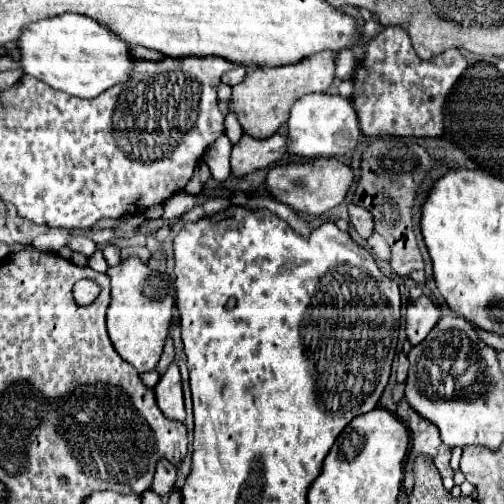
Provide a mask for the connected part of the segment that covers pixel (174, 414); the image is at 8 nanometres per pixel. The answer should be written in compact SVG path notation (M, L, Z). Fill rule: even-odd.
M172 363L166 373L160 377L158 385L154 387L156 401L160 411L174 421L184 421L186 411L184 411L184 395L182 395L182 381L178 373L178 365Z

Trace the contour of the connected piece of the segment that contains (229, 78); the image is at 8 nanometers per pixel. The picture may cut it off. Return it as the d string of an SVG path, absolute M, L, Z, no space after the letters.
M236 67L234 71L230 71L228 75L224 75L224 77L222 77L222 83L226 83L226 85L234 87L234 85L242 83L242 81L244 81L244 77L246 77L246 67Z

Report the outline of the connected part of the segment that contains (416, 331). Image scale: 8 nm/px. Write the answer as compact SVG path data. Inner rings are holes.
M422 295L416 301L408 303L408 315L406 315L406 333L412 345L418 345L426 339L426 335L434 329L434 325L440 319L438 305Z

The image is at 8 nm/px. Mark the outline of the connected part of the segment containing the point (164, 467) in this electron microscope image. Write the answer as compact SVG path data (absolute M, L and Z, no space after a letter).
M160 459L156 465L152 491L156 491L158 495L166 495L174 489L174 481L176 481L176 467L168 459Z

